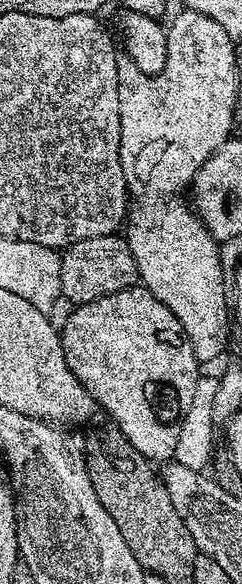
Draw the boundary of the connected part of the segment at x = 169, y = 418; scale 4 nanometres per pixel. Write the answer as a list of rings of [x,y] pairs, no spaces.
[[[134,284],[122,291],[114,291],[114,295],[106,295],[97,301],[91,301],[85,305],[77,305],[71,312],[72,314],[69,315],[68,322],[65,323],[64,329],[62,325],[62,332],[60,333],[60,342],[64,348],[66,363],[70,367],[70,371],[74,371],[74,375],[80,380],[82,387],[86,387],[86,391],[90,391],[90,395],[96,400],[97,406],[103,412],[105,409],[116,420],[113,421],[115,428],[119,429],[121,438],[125,442],[128,440],[132,444],[129,446],[135,452],[141,453],[143,457],[147,457],[149,462],[152,463],[157,463],[156,461],[164,461],[163,463],[171,462],[176,456],[178,431],[182,431],[182,419],[190,407],[190,399],[194,399],[196,381],[202,376],[201,366],[194,355],[194,347],[190,343],[182,323],[174,315],[174,311],[170,311],[170,307],[163,305],[149,289],[143,288],[139,284]]]

